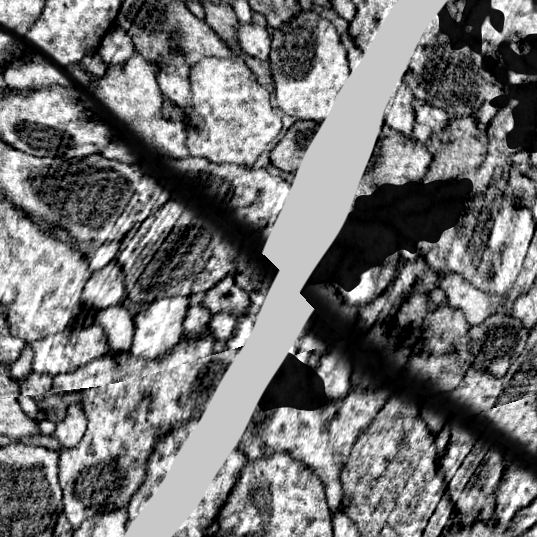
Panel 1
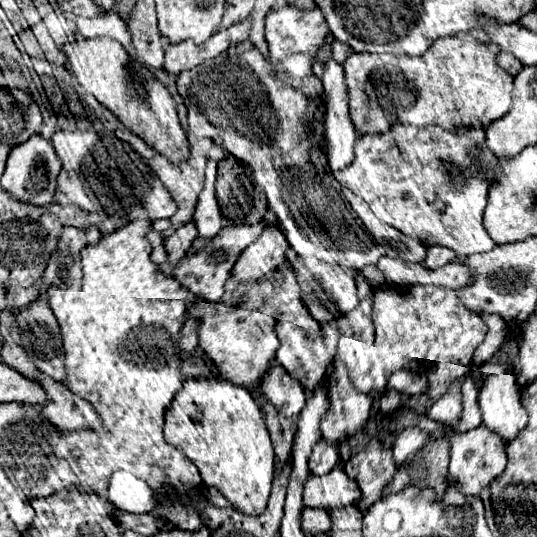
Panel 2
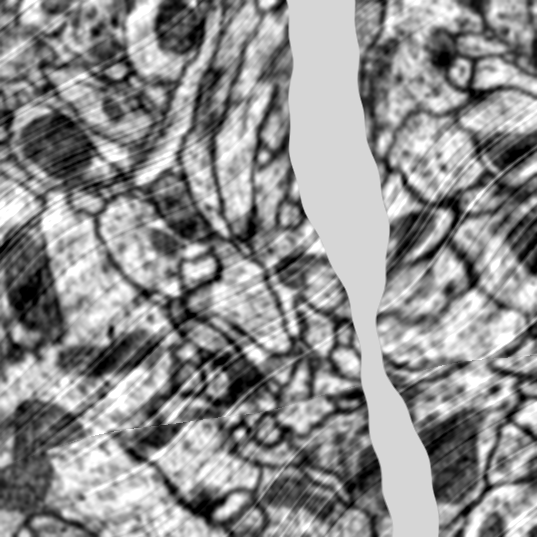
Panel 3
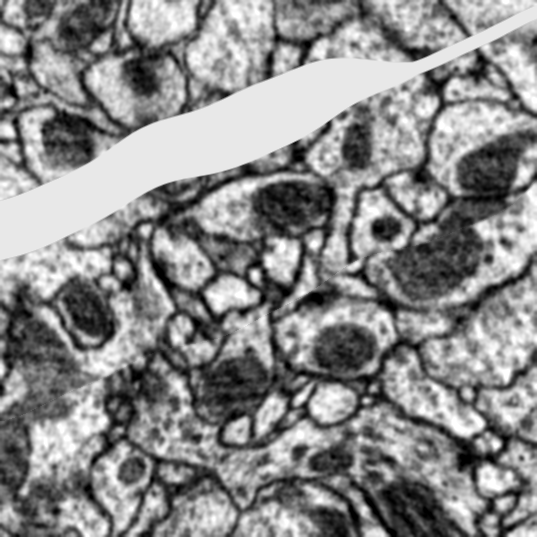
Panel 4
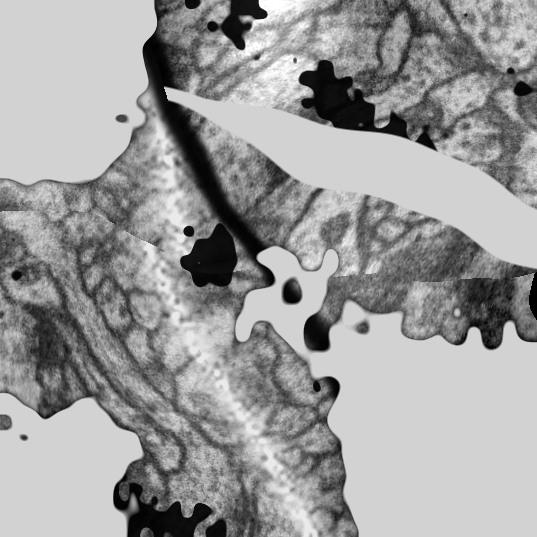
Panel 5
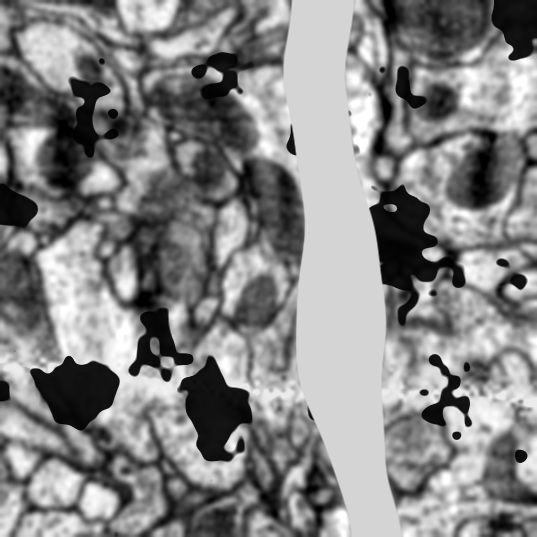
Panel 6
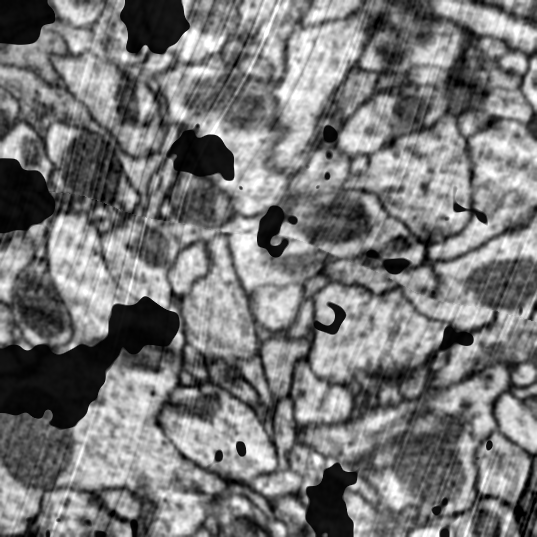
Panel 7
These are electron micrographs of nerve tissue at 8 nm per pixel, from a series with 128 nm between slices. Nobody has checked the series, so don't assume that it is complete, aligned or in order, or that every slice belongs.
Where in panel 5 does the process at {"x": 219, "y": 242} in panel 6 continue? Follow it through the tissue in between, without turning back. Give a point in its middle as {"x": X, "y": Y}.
{"x": 126, "y": 272}

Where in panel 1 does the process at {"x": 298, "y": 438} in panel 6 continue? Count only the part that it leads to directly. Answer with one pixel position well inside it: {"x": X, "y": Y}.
{"x": 277, "y": 523}

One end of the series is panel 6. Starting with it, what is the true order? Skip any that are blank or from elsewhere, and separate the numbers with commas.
6, 2, 7, 3, 4, 1, 5

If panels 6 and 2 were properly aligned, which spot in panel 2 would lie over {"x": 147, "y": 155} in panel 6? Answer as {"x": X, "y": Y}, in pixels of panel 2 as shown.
{"x": 197, "y": 173}

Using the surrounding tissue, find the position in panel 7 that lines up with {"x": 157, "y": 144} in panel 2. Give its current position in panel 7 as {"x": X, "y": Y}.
{"x": 131, "y": 135}

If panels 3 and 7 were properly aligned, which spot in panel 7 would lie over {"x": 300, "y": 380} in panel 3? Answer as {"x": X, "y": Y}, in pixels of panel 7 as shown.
{"x": 268, "y": 371}

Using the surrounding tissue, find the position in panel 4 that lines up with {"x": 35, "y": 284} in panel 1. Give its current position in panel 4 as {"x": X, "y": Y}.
{"x": 468, "y": 346}

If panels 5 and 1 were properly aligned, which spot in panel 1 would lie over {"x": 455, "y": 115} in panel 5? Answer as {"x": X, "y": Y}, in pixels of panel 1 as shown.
{"x": 70, "y": 103}

